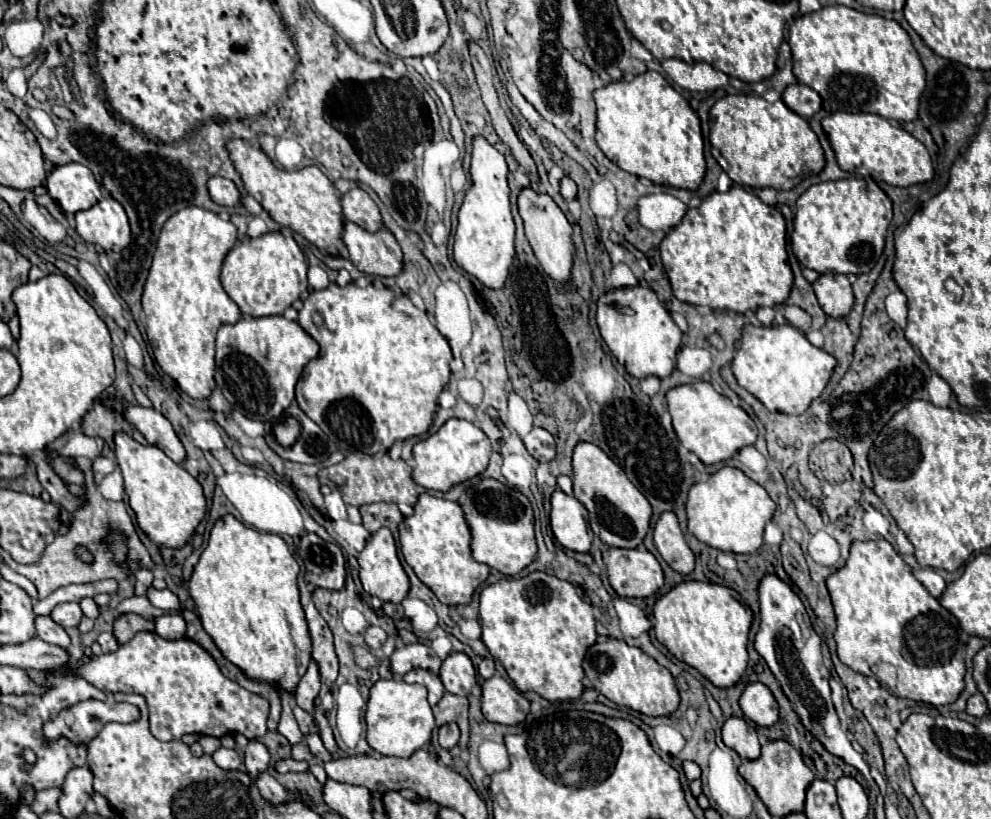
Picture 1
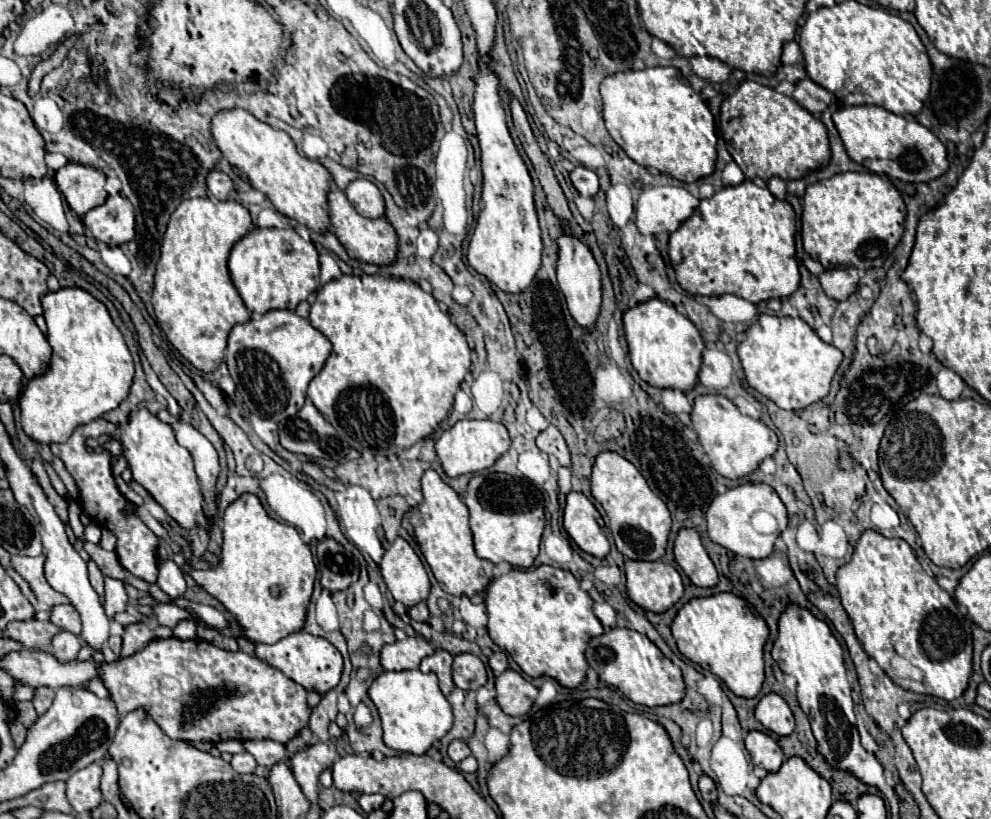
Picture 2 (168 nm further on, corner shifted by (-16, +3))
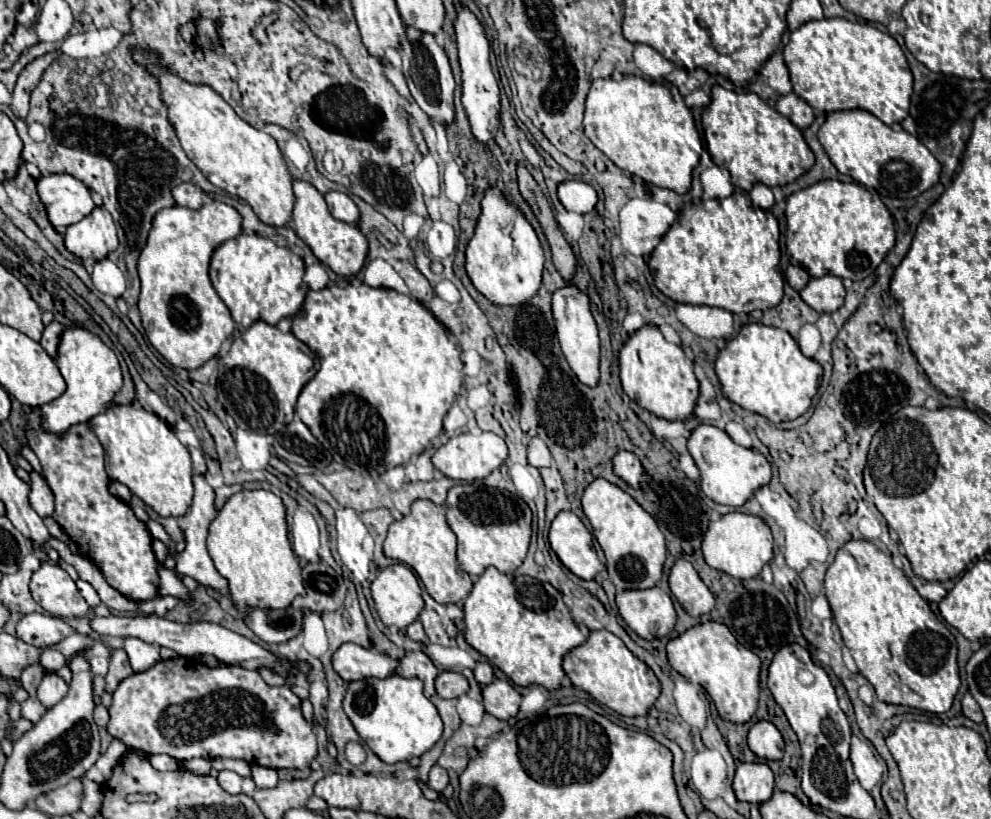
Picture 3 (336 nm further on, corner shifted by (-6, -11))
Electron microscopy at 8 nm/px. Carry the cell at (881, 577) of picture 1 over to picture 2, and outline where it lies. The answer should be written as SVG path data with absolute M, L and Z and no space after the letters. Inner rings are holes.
M866 530L854 548L852 560L838 568L836 588L864 652L880 662L896 685L948 702L962 696L972 676L972 622L950 594L938 586L936 578L924 572L912 548L902 538L884 538L874 530Z

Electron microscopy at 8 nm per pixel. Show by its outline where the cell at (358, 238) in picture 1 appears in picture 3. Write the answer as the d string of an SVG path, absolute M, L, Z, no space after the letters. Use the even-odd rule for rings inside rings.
M292 180L292 190L294 190L294 208L292 208L292 222L294 230L300 236L300 240L314 252L314 256L330 266L336 274L340 276L354 276L360 272L366 260L368 244L366 236L358 232L356 224L346 224L340 220L334 220L326 208L324 196L304 180Z

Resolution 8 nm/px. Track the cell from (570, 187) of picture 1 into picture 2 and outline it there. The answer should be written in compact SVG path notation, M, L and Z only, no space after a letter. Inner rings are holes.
M576 166L574 172L570 172L570 180L582 196L594 196L598 192L598 176L594 170L588 170L584 166Z

